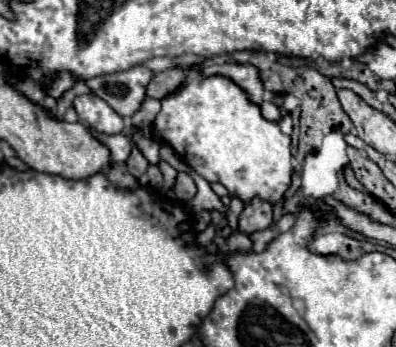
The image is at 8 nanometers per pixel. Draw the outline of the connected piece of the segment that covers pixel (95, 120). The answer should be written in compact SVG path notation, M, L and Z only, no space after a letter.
M78 95L74 99L74 109L78 119L98 133L116 135L124 131L124 119L96 95Z

